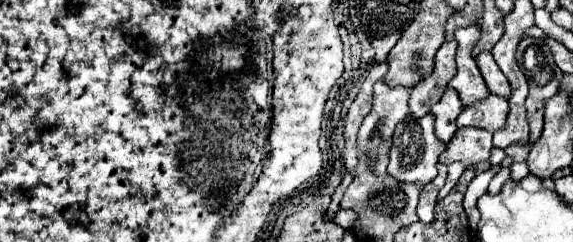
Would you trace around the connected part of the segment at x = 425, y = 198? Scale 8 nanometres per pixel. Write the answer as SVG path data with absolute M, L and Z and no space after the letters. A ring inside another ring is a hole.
M438 163L438 175L426 183L420 191L420 201L418 201L418 219L422 223L430 223L434 219L434 205L436 205L436 197L440 187L444 185L446 179L446 167L442 163Z

